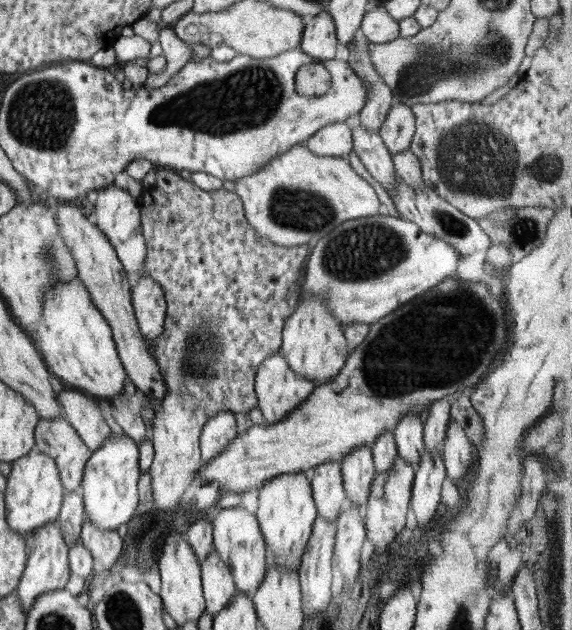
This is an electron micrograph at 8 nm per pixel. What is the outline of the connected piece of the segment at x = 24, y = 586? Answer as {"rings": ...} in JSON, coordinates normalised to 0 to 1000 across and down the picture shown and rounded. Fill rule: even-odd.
{"rings":[[[100,827],[65,838],[54,849],[45,851],[49,894],[45,894],[45,903],[38,910],[38,917],[28,937],[45,975],[49,975],[52,962],[66,946],[91,937],[112,935],[119,924],[124,911],[119,889],[121,870],[115,868],[110,856],[108,838],[105,838],[105,832]]]}

